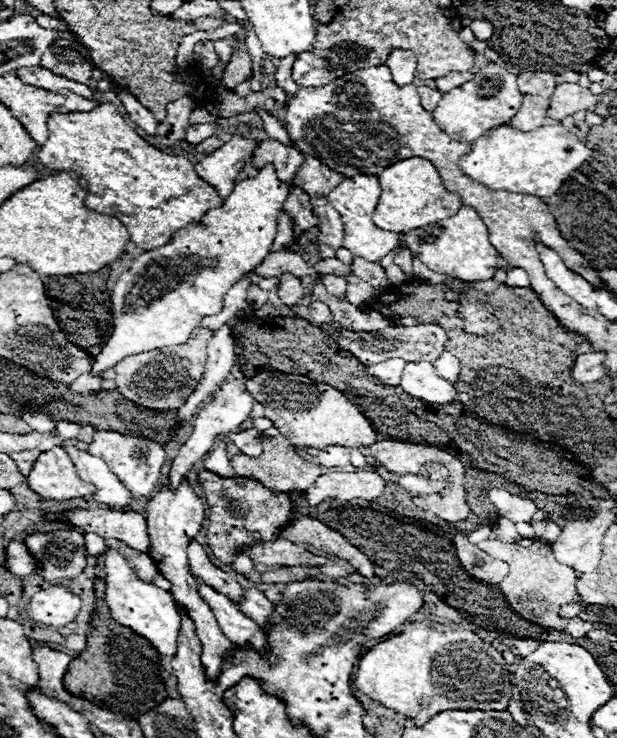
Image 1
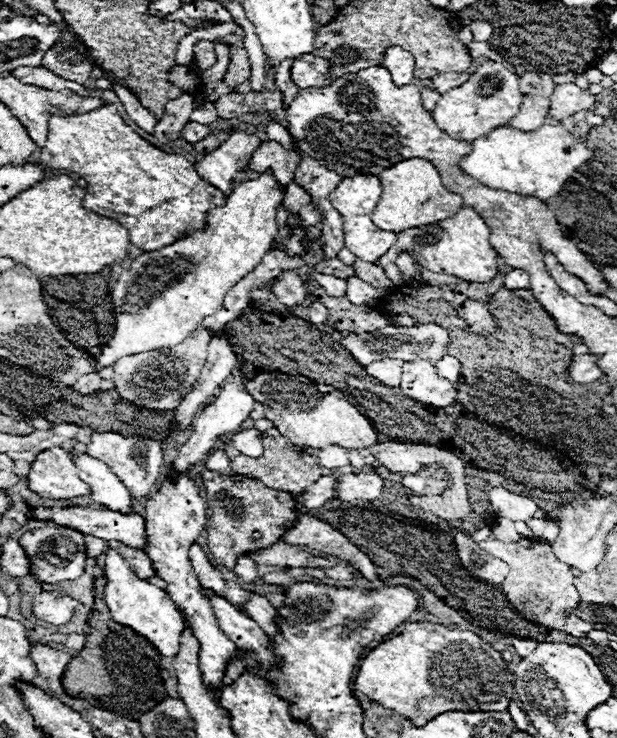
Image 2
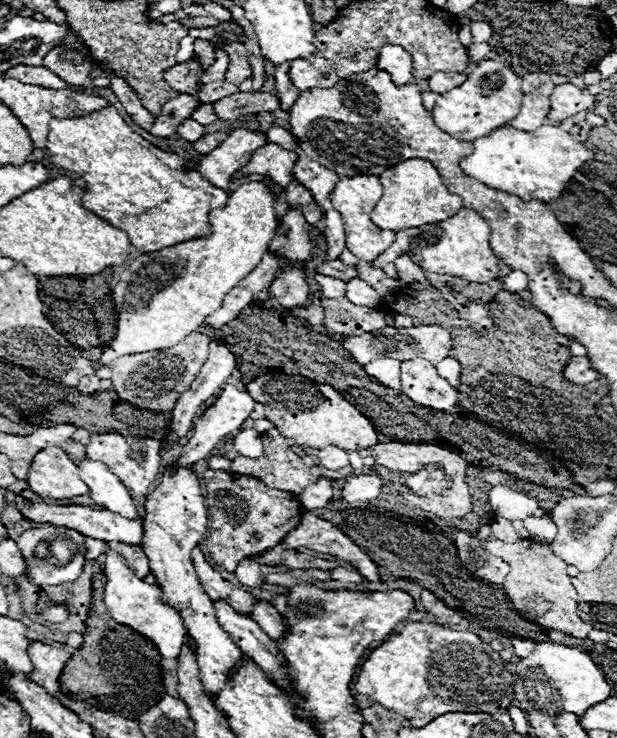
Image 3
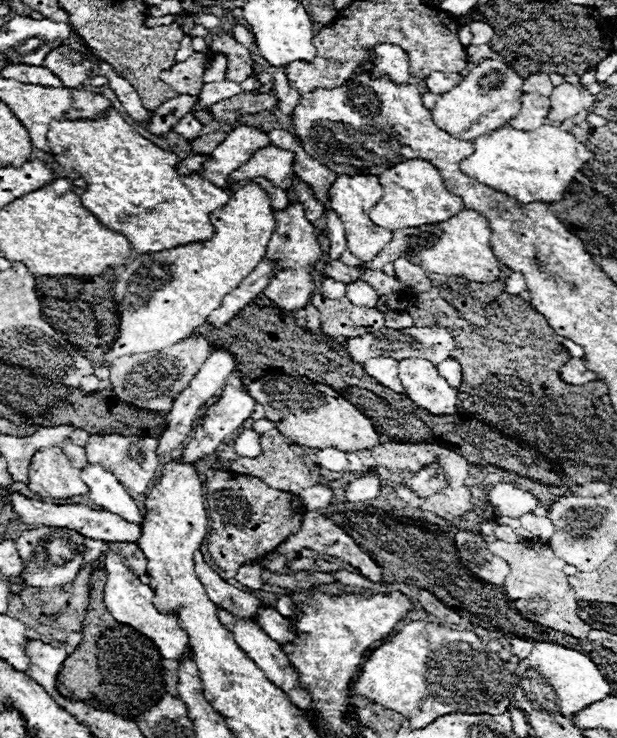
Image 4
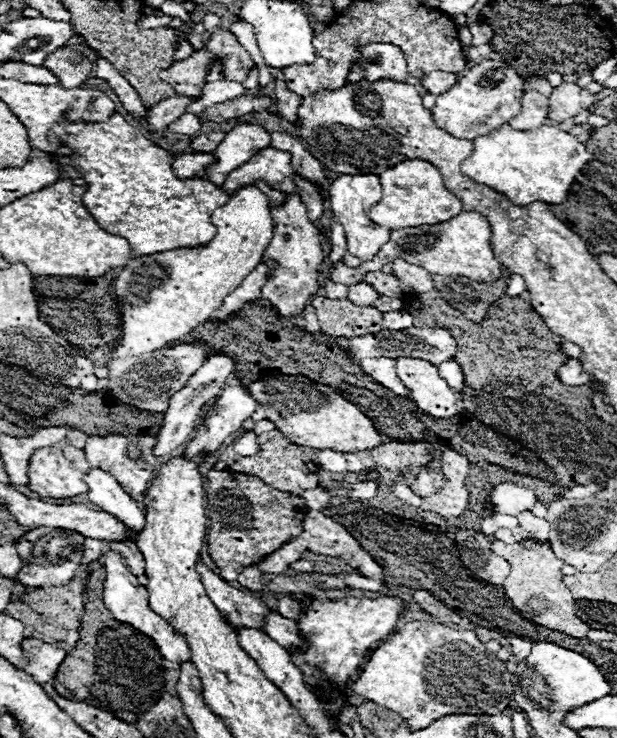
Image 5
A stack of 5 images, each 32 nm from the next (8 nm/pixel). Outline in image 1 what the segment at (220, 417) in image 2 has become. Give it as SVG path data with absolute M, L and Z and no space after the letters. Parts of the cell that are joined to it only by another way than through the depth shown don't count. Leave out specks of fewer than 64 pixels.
M224 382L222 388L218 390L218 394L212 398L212 402L208 402L196 414L196 418L192 420L192 436L188 438L186 444L180 446L176 458L172 460L172 468L170 468L170 474L168 474L168 484L172 488L176 488L182 482L182 478L190 472L190 466L206 458L206 452L212 450L214 440L220 434L230 434L230 432L238 430L238 426L248 418L252 406L254 406L254 398L248 394L248 390L244 388L242 382Z

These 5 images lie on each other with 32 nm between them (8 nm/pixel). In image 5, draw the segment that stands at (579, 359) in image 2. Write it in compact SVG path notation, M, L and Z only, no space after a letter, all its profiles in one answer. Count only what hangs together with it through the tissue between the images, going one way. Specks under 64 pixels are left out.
M570 358L564 366L560 366L556 376L564 386L582 386L582 384L588 384L594 380L594 376L584 372L580 360L576 360L576 358Z

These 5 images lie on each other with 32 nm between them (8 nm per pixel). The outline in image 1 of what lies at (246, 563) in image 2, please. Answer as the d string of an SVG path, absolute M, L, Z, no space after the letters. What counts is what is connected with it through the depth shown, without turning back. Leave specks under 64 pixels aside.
M240 554L240 556L236 556L236 558L234 558L232 568L234 568L238 574L242 574L244 578L248 578L248 580L250 580L250 574L254 572L254 562L252 562L246 554Z

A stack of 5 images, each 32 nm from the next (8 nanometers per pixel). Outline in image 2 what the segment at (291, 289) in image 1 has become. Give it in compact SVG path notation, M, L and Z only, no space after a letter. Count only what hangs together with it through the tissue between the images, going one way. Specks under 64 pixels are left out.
M286 270L286 272L278 274L272 284L272 292L280 300L280 304L284 304L288 308L302 304L308 296L308 288L306 288L304 278L300 274L296 274L294 270Z

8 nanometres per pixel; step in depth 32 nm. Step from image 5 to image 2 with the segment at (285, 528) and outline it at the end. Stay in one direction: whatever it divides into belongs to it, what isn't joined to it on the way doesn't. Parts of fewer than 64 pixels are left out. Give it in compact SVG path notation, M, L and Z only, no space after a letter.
M204 470L202 482L206 490L208 504L208 550L216 564L234 570L236 560L248 552L276 544L286 530L290 530L296 520L296 502L292 494L270 490L260 480L246 478L240 474L224 476L220 472Z

